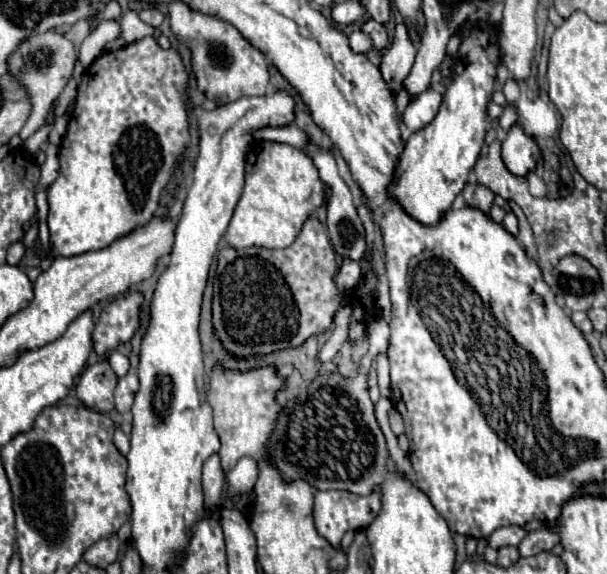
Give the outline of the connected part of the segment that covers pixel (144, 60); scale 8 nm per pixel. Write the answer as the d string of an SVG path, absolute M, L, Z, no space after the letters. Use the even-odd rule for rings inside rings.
M144 37L120 51L102 53L82 75L76 105L60 145L60 175L48 191L48 229L52 255L72 257L98 251L148 223L158 211L162 189L178 169L178 159L190 143L188 71L176 49L162 49L154 37Z

